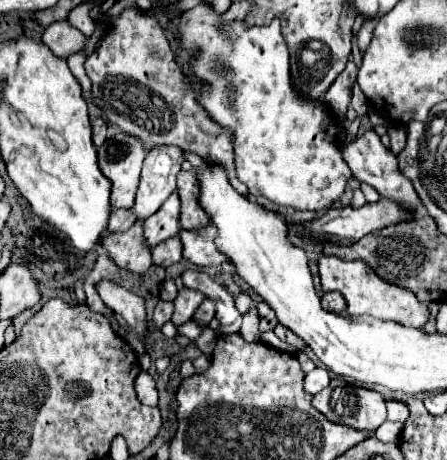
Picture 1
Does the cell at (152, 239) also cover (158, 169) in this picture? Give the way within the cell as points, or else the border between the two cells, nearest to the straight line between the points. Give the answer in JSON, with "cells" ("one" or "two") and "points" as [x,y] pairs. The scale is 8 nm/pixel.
{"cells":"two","points":[[145,220],[158,211],[164,204],[164,201],[172,193],[175,193],[176,189]]}

